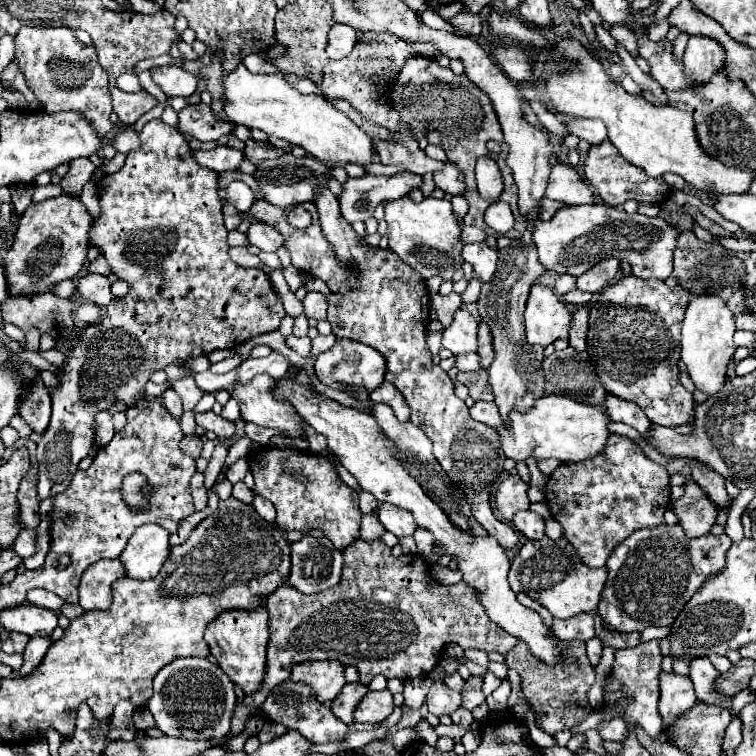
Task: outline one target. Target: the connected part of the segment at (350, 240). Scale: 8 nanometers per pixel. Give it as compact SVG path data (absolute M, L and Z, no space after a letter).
M320 188L312 202L316 204L322 232L334 246L336 260L346 264L346 270L356 276L354 288L344 294L326 296L326 320L332 324L332 332L336 336L368 344L384 356L386 382L406 384L406 402L414 410L412 424L422 428L432 440L432 452L450 480L462 486L464 492L474 492L472 498L466 498L472 506L472 516L488 530L490 536L500 542L502 548L514 548L518 544L518 534L492 514L488 502L490 486L504 470L506 456L498 444L498 432L470 418L468 406L454 394L450 376L440 366L432 364L430 350L426 346L426 324L430 318L430 294L426 280L422 280L418 272L394 256L394 252L364 244L364 238L360 238L340 216L338 200L328 188Z

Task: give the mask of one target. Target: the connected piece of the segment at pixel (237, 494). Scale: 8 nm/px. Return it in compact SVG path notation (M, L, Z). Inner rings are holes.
M238 482L238 484L234 484L234 492L232 492L232 496L236 498L236 500L240 500L240 502L244 502L244 504L250 504L252 500L254 500L254 494L252 494L252 490L244 484L244 482Z

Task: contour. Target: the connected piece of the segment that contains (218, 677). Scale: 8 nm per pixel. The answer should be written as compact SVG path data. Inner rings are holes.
M178 658L166 664L154 678L154 696L148 702L156 726L166 736L182 734L192 740L224 738L230 730L232 710L236 706L236 694L232 680L220 666L210 664L206 658Z

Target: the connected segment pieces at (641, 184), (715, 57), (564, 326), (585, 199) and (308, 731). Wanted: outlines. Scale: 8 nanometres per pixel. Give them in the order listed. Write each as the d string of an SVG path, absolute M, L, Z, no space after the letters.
M604 140L602 144L596 144L590 148L588 158L584 162L584 174L586 180L592 184L596 194L610 206L618 206L626 200L636 200L636 202L650 202L650 204L662 204L668 198L668 184L662 178L648 178L640 168L628 164L620 152L612 146L610 140Z
M690 36L684 54L684 72L692 86L706 84L724 66L722 46L708 36Z
M534 284L526 302L524 320L528 344L548 346L558 338L568 338L572 314L550 288Z
M558 162L552 168L550 182L546 188L546 198L558 200L558 202L568 204L568 206L596 204L596 194L590 188L590 184L586 184L574 168L570 168L562 162Z
M284 680L278 688L272 688L268 698L262 704L262 714L270 722L280 722L286 728L300 730L308 740L314 744L326 744L326 742L340 742L346 734L346 724L338 720L328 706L318 702L312 688L306 688L306 684L298 684L294 680Z

